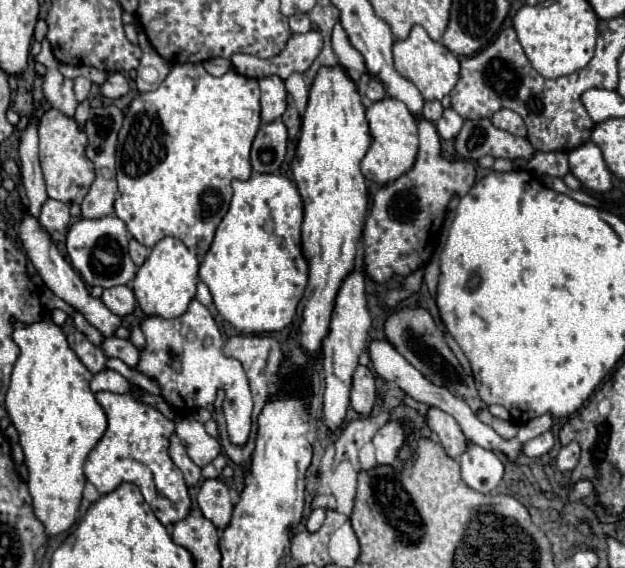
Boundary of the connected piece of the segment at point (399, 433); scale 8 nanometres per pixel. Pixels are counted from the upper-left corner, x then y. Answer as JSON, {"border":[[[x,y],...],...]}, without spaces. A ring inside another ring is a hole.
{"border":[[[389,421],[387,425],[383,425],[373,437],[377,463],[392,466],[403,443],[405,443],[405,431],[401,421]]]}

